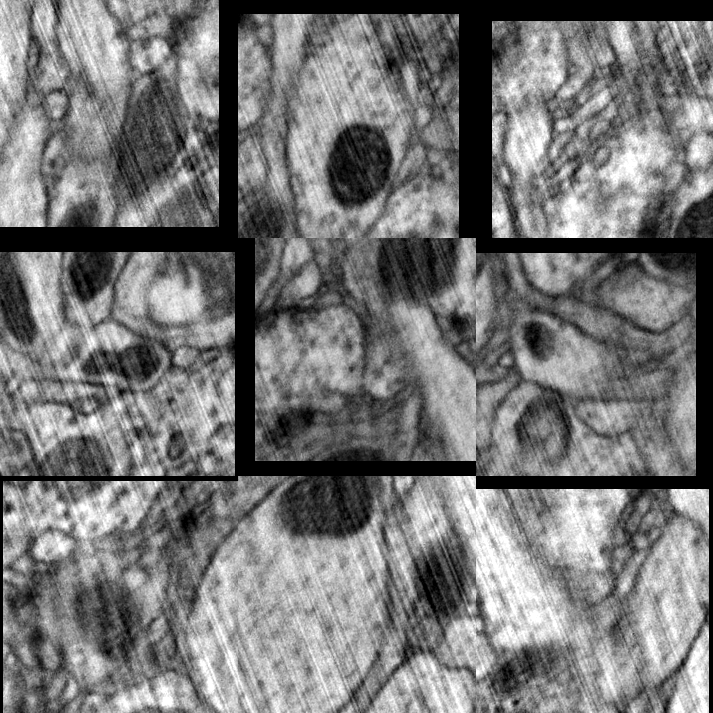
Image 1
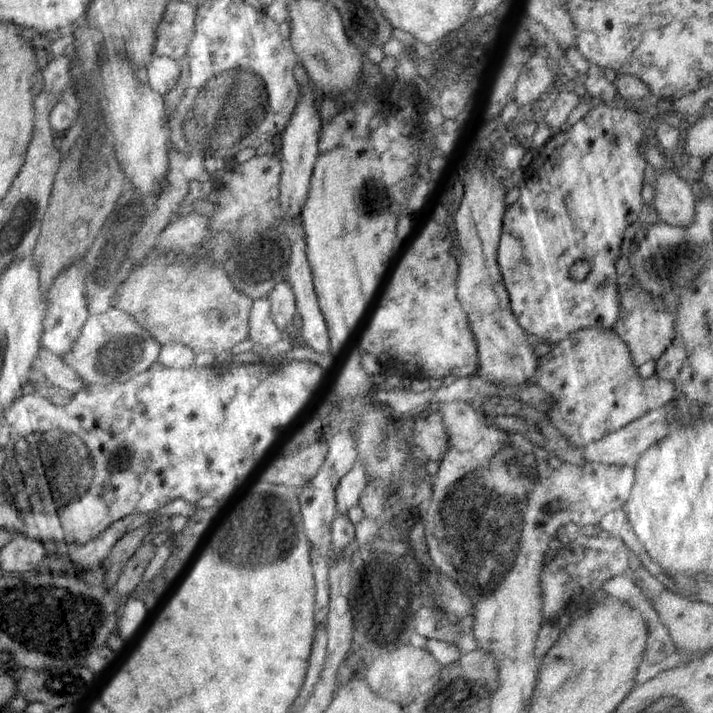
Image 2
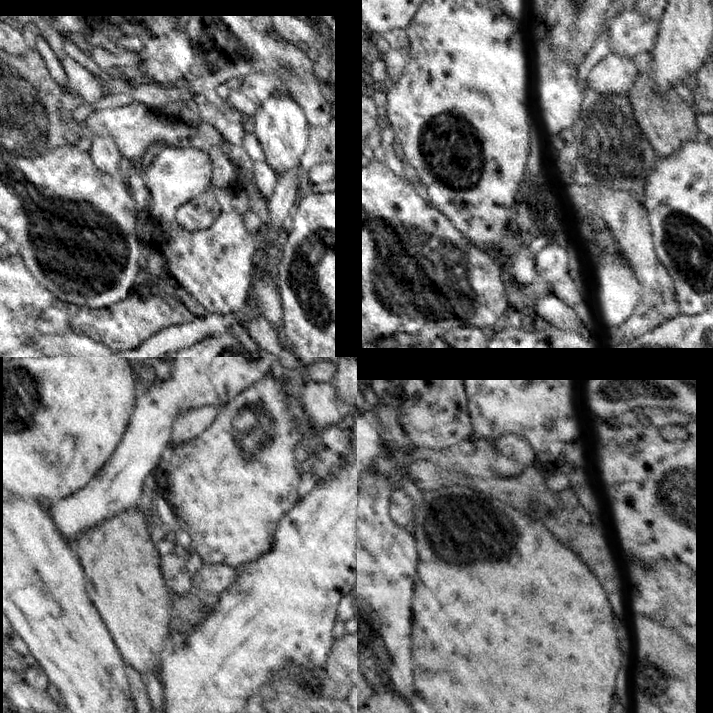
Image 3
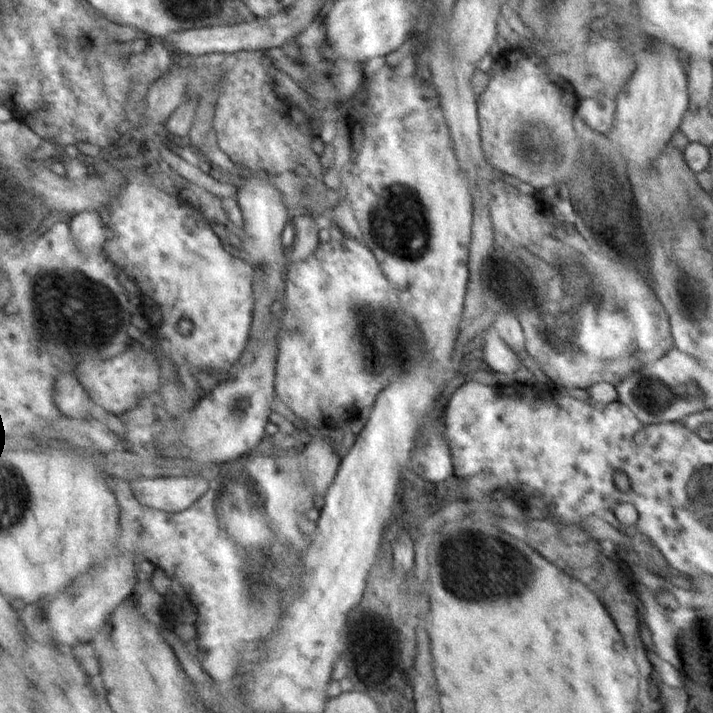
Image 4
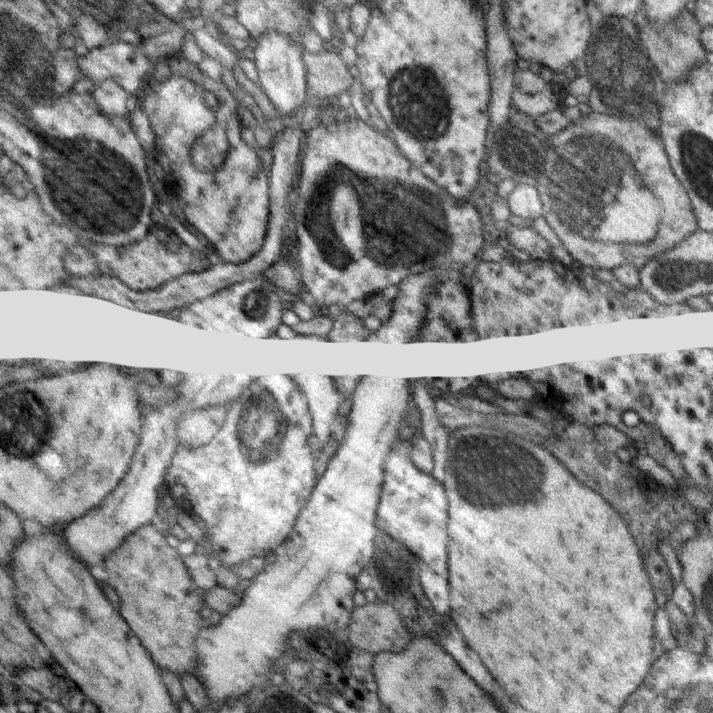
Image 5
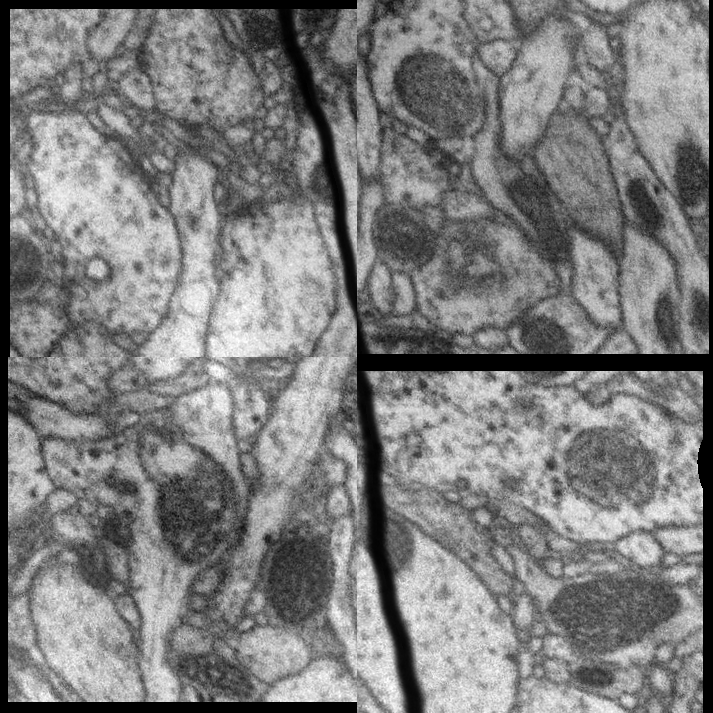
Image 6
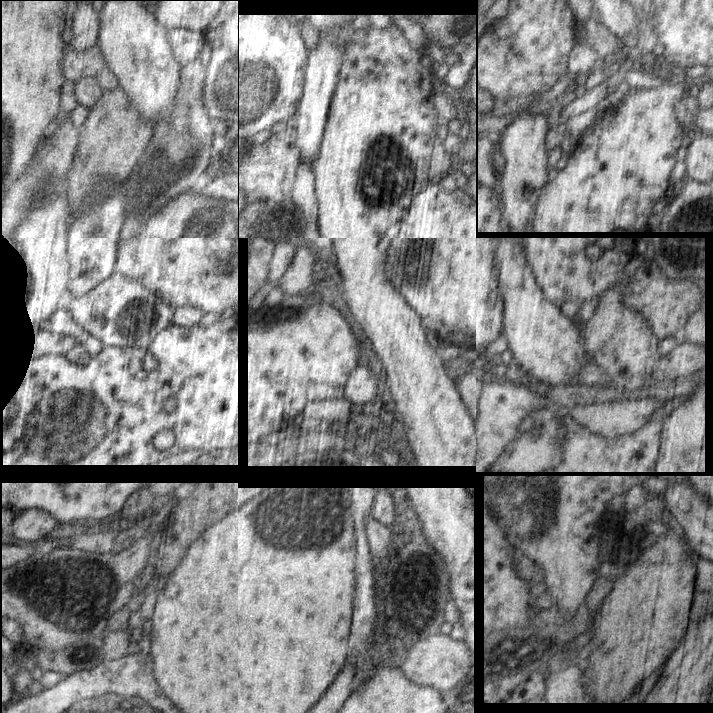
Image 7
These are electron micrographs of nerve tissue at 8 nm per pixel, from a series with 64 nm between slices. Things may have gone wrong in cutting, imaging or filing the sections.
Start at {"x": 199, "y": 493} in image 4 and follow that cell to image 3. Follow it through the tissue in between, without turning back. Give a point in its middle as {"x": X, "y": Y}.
{"x": 188, "y": 425}

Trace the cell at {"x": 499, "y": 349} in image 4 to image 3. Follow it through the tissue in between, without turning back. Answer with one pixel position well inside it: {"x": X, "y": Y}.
{"x": 559, "y": 316}

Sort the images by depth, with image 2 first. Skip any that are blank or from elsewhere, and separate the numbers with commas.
2, 6, 7, 4, 1, 5, 3

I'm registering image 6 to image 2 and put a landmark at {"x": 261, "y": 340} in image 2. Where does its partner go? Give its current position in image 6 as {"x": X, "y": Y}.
{"x": 402, "y": 318}

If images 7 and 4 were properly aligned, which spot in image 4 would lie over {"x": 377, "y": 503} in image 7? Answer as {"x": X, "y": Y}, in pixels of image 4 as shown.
{"x": 409, "y": 559}

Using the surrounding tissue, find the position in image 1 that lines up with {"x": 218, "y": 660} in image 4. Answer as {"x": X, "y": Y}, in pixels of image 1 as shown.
{"x": 592, "y": 585}

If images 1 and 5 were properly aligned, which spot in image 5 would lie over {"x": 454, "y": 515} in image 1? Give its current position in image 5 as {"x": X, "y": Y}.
{"x": 376, "y": 505}

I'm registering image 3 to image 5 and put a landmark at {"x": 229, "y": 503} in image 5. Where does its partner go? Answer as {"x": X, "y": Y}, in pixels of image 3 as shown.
{"x": 216, "y": 504}

